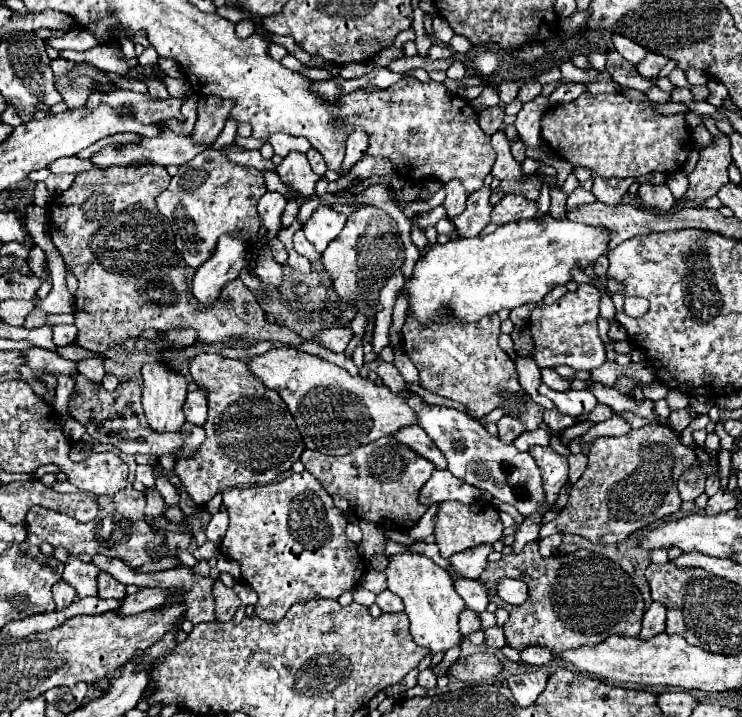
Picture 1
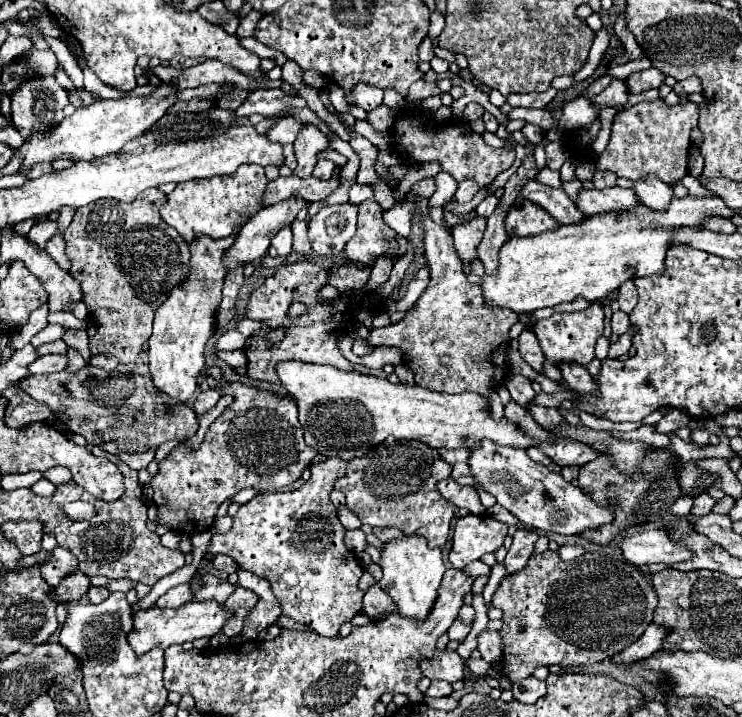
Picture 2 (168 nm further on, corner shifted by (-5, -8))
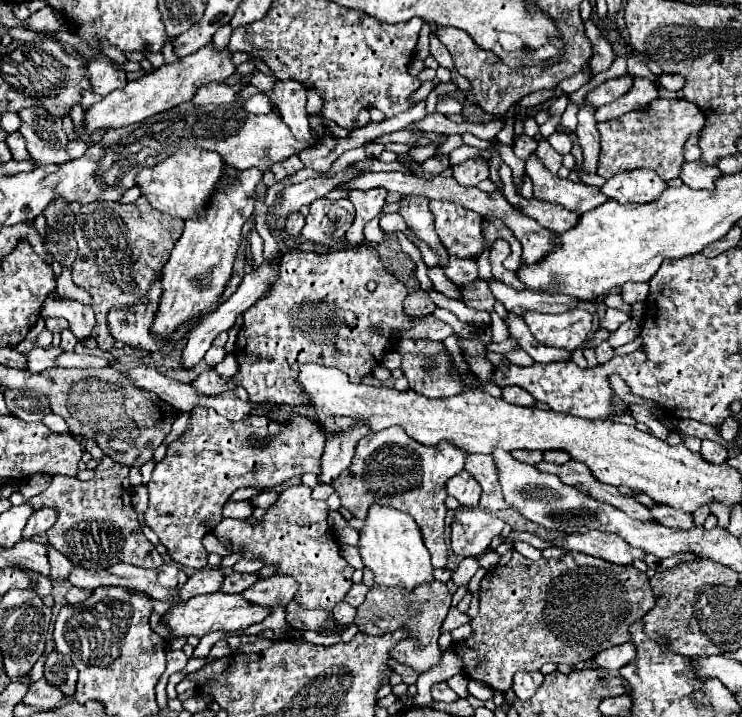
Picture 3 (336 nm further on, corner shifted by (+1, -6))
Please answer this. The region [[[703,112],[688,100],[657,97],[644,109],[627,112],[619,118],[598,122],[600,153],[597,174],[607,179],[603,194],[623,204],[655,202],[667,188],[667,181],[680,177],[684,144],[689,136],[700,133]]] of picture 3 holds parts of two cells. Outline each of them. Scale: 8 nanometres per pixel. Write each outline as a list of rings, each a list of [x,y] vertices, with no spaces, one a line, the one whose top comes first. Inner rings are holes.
[[[657,97],[644,109],[627,112],[619,118],[598,122],[600,153],[597,174],[608,179],[618,172],[649,168],[667,183],[680,177],[683,169],[684,144],[689,136],[700,133],[704,126],[703,112],[688,100],[666,100]]]
[[[649,168],[618,172],[603,184],[603,194],[623,204],[655,202],[667,188],[666,182]]]

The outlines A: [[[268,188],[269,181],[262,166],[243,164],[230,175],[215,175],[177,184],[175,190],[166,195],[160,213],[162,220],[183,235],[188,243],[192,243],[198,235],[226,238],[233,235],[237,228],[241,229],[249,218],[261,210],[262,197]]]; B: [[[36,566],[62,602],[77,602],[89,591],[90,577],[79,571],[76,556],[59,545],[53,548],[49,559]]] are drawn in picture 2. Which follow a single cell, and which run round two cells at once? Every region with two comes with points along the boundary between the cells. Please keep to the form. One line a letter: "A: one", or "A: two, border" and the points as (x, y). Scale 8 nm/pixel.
A: one
B: two, border (77, 570), (71, 571), (55, 588)

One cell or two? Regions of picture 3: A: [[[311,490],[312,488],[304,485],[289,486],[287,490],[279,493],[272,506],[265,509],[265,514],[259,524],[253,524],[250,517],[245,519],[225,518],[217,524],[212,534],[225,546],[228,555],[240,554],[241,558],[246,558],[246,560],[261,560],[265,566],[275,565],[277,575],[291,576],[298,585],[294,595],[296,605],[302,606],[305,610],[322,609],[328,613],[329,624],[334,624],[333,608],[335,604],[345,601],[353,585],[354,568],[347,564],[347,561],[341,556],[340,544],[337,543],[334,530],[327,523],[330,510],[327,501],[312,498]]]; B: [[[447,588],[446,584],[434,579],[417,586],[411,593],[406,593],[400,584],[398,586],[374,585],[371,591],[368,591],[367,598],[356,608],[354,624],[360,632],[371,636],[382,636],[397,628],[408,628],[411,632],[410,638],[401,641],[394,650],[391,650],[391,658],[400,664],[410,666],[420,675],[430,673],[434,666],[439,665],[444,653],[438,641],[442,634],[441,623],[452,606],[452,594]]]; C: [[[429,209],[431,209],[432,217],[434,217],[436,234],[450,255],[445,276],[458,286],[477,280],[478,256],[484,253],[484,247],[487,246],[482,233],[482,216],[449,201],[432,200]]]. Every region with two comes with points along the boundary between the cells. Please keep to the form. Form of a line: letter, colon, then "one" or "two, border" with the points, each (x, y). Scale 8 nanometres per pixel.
A: one
B: one
C: two, border (450, 256), (464, 257), (477, 257)

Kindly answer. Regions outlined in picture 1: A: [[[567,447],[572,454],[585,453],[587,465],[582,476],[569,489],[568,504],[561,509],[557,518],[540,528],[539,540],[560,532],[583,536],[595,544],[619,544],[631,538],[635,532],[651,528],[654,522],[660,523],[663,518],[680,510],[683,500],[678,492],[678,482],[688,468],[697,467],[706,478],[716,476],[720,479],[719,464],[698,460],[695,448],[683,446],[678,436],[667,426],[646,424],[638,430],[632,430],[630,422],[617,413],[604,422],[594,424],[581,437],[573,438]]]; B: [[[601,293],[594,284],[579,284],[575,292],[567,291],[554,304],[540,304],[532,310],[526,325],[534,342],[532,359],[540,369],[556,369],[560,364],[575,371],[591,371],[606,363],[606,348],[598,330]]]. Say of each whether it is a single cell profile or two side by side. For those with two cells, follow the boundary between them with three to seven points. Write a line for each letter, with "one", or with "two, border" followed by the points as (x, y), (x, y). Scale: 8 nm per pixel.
A: two, border (632, 430), (620, 435), (597, 436), (589, 442), (583, 442), (580, 439), (581, 437)
B: one

